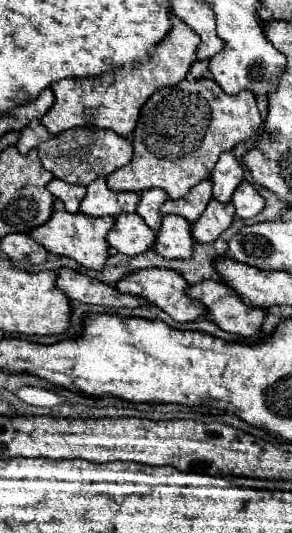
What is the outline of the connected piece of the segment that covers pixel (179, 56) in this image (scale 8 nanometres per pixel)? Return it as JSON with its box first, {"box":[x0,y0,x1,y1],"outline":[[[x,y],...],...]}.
{"box":[40,18,200,138],"outline":[[[172,18],[174,26],[168,36],[156,46],[152,58],[138,68],[118,68],[114,72],[106,72],[94,80],[58,80],[52,84],[56,102],[40,120],[50,134],[60,134],[70,128],[108,128],[114,130],[118,136],[128,138],[136,124],[142,110],[142,104],[158,90],[158,88],[172,88],[180,84],[182,78],[188,76],[190,66],[196,60],[196,48],[200,44],[198,34],[192,32],[184,22]]]}

